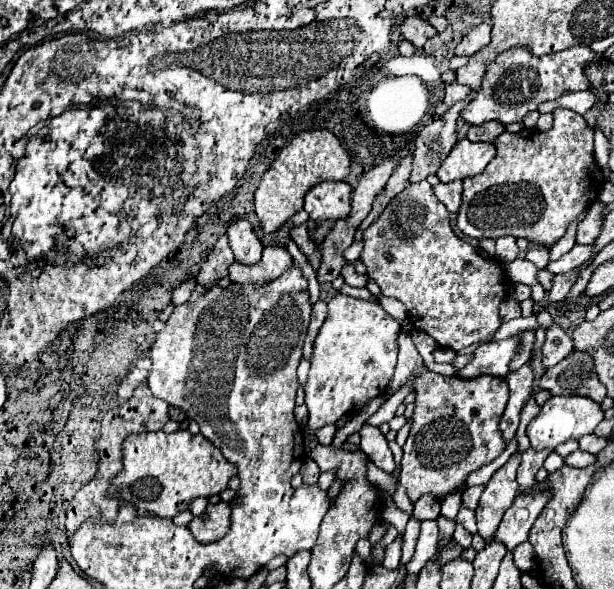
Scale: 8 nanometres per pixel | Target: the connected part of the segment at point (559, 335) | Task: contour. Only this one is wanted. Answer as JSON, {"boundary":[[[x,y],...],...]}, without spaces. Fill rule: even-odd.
{"boundary":[[[542,310],[542,312],[538,312],[536,318],[538,318],[538,324],[548,326],[546,342],[542,346],[542,366],[550,368],[550,366],[558,364],[562,358],[566,358],[574,350],[574,344],[572,344],[572,338],[554,322],[550,312]]]}

